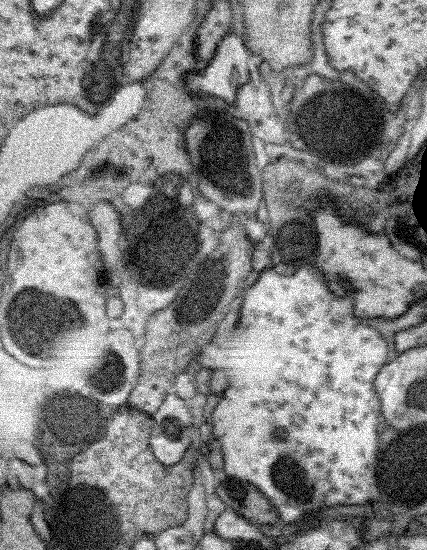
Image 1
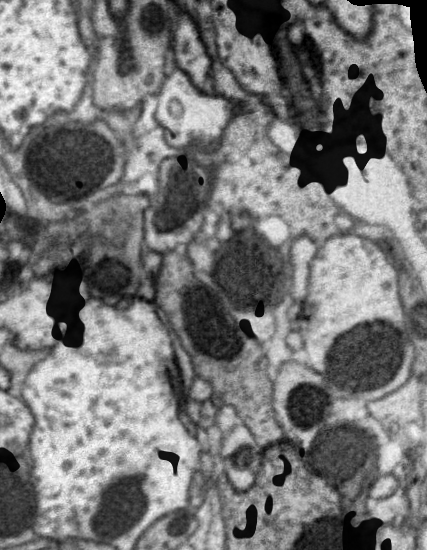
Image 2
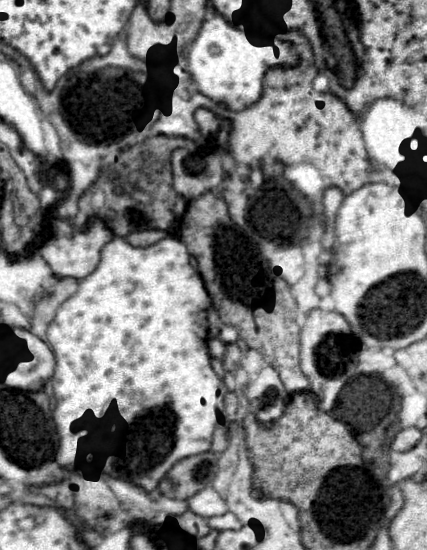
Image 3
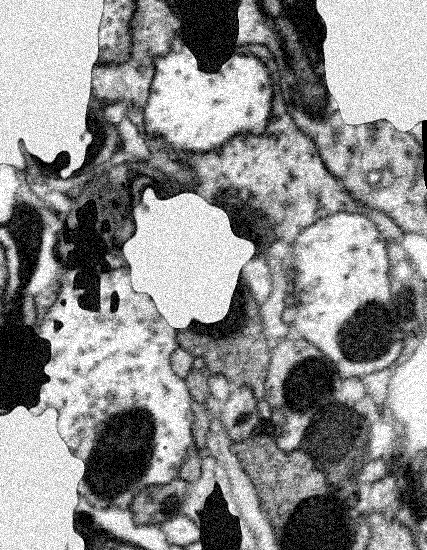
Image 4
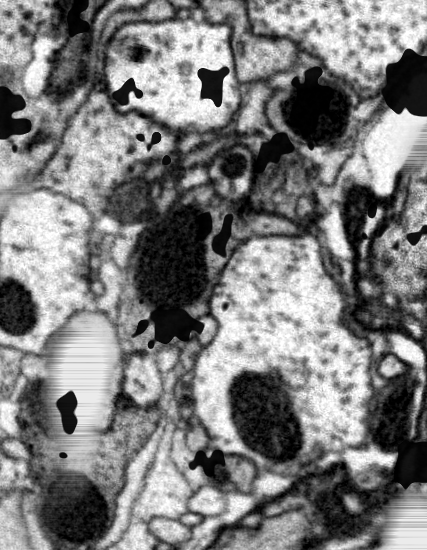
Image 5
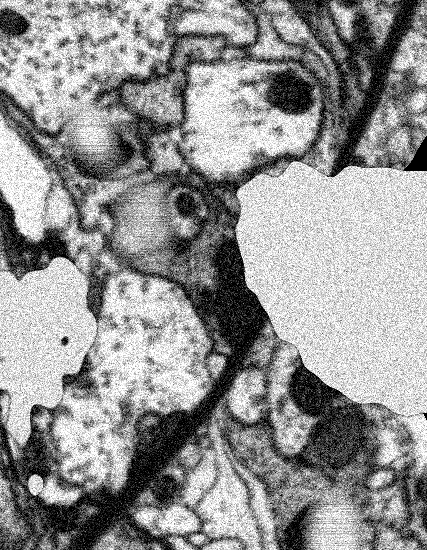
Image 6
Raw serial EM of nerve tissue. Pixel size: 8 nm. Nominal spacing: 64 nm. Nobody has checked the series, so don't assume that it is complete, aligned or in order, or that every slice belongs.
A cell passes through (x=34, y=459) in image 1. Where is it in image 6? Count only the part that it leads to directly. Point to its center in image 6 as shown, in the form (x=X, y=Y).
(x=382, y=478)

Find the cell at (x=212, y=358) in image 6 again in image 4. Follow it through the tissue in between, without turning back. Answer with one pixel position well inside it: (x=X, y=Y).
(x=182, y=362)

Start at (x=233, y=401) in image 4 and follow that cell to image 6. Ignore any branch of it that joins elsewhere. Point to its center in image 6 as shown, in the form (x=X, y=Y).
(x=247, y=401)

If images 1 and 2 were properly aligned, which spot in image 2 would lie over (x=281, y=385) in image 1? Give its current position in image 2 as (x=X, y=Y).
(x=130, y=419)

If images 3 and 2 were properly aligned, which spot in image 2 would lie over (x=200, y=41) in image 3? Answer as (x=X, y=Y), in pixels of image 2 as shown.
(x=164, y=98)

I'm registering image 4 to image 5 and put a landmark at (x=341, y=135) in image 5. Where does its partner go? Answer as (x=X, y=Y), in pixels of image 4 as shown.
(x=40, y=167)

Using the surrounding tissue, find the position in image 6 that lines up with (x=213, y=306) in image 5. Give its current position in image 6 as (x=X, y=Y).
(x=209, y=347)

